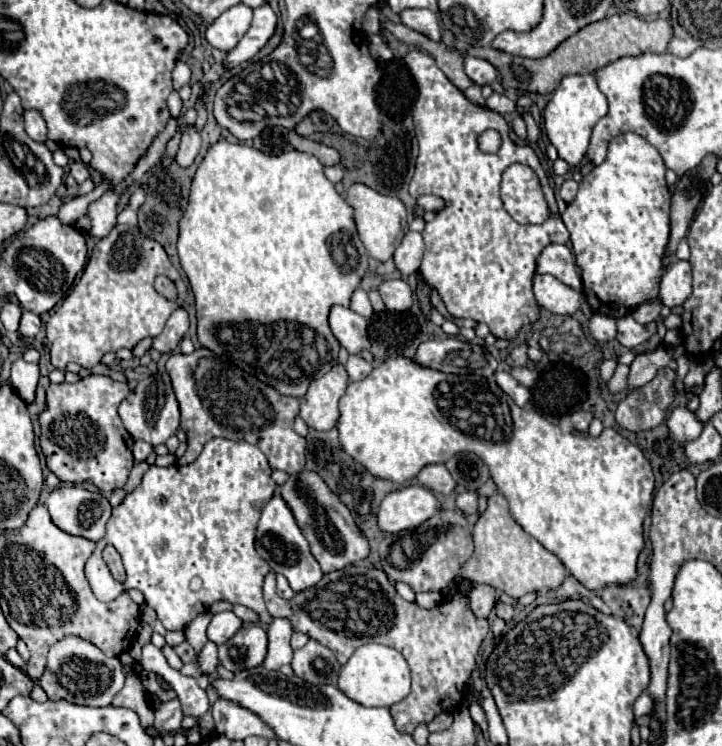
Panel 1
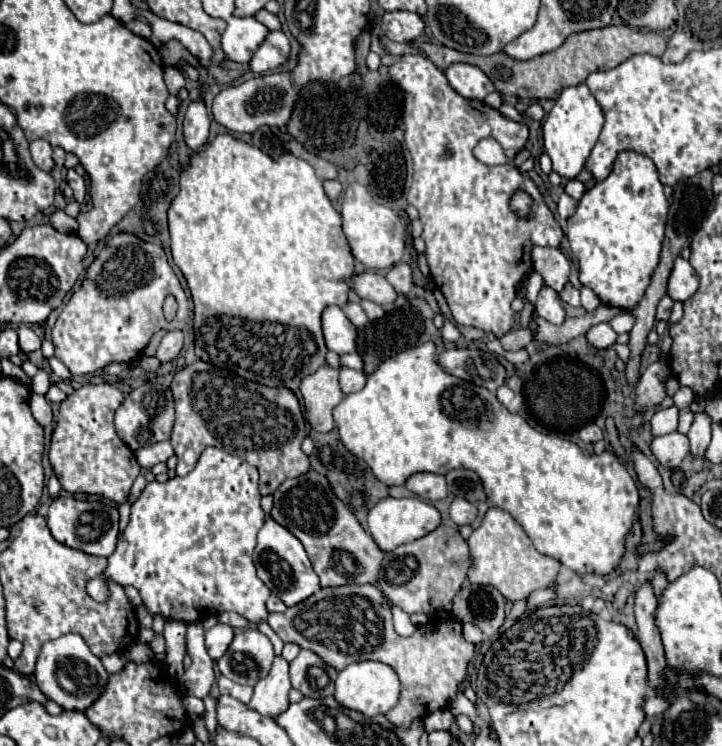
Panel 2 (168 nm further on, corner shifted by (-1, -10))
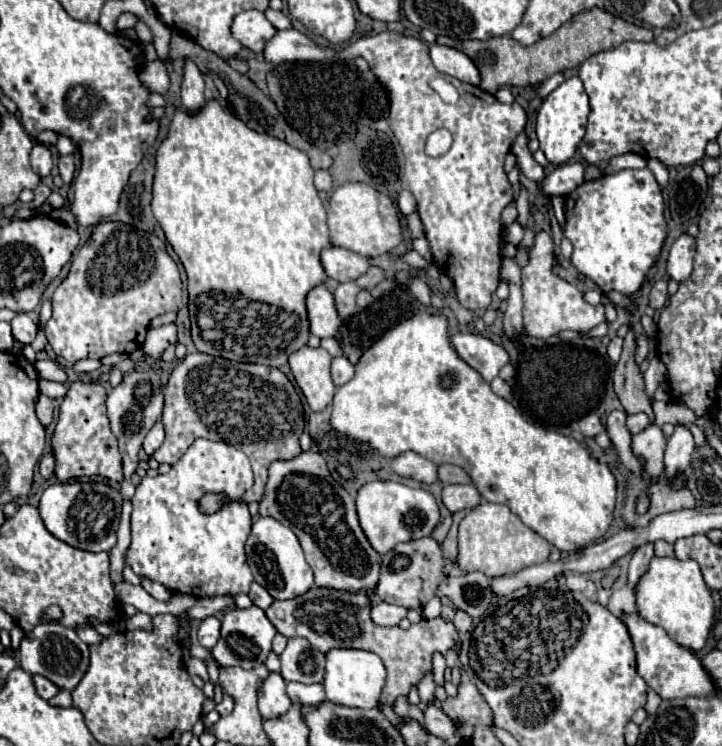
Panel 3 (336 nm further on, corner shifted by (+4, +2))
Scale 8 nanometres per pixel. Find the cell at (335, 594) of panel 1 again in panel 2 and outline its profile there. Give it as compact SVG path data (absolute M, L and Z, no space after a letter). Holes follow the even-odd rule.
M374 584L320 588L314 596L286 612L270 614L268 624L282 642L294 642L300 648L318 652L318 656L338 672L360 660L378 660L392 666L400 676L402 694L386 718L398 728L410 728L414 720L424 720L436 710L450 708L476 650L474 644L462 636L462 622L454 618L434 626L418 626L408 638L398 636L392 626L390 604Z

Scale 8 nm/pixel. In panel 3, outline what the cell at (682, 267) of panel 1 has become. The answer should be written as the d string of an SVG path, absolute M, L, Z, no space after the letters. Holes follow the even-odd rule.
M683 232L669 250L667 274L677 282L687 280L693 272L693 256L695 256L695 238Z

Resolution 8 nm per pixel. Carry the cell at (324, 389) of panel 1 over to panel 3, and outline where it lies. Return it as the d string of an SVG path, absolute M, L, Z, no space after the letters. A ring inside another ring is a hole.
M303 346L289 356L291 372L313 412L321 412L333 400L335 384L329 374L331 354L323 348Z

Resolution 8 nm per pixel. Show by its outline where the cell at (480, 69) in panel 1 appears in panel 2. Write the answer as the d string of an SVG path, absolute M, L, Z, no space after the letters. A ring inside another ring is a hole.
M452 64L446 72L450 86L464 98L484 100L490 92L494 92L492 80L472 64Z

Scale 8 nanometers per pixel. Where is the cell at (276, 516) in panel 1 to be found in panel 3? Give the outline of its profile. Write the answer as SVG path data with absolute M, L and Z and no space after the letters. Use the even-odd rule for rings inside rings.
M259 516L253 522L253 530L247 538L245 554L255 582L261 584L275 600L291 600L313 588L313 570L305 562L299 540L293 530L285 528L279 520Z

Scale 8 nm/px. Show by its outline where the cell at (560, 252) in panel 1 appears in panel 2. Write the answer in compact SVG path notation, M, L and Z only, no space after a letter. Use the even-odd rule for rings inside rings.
M534 248L534 272L544 278L544 284L562 292L570 284L570 260L556 248Z

